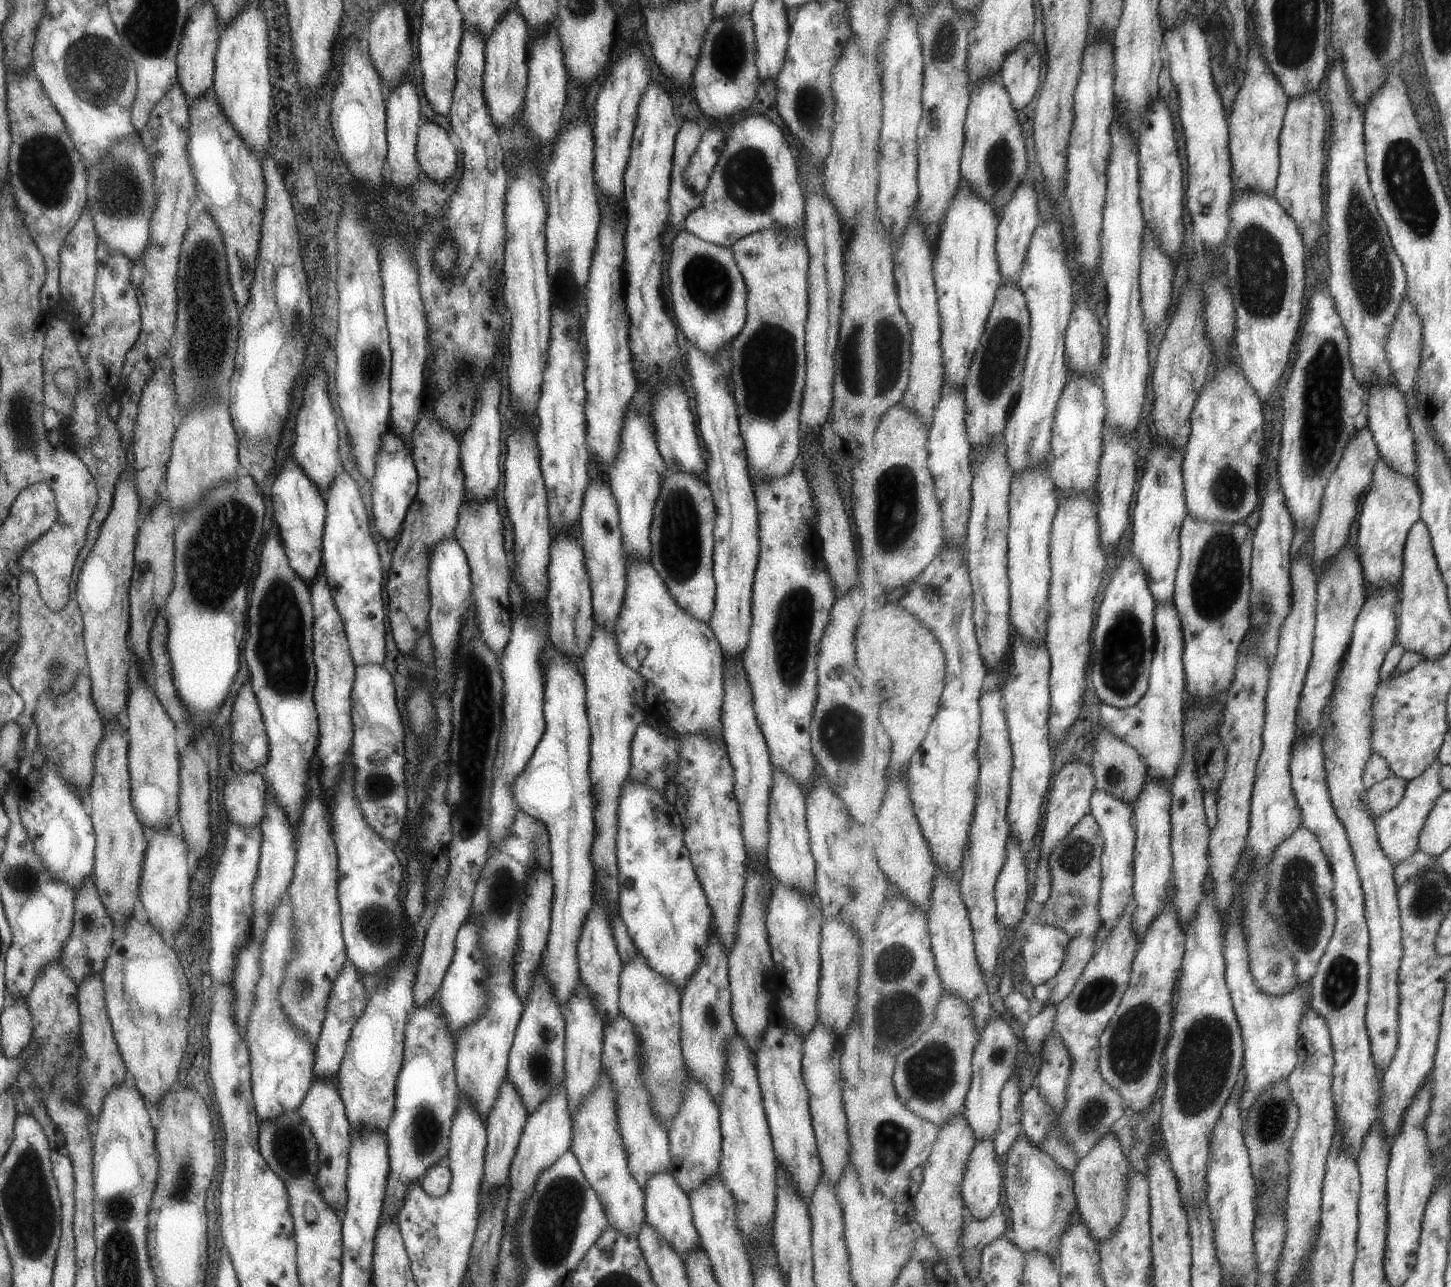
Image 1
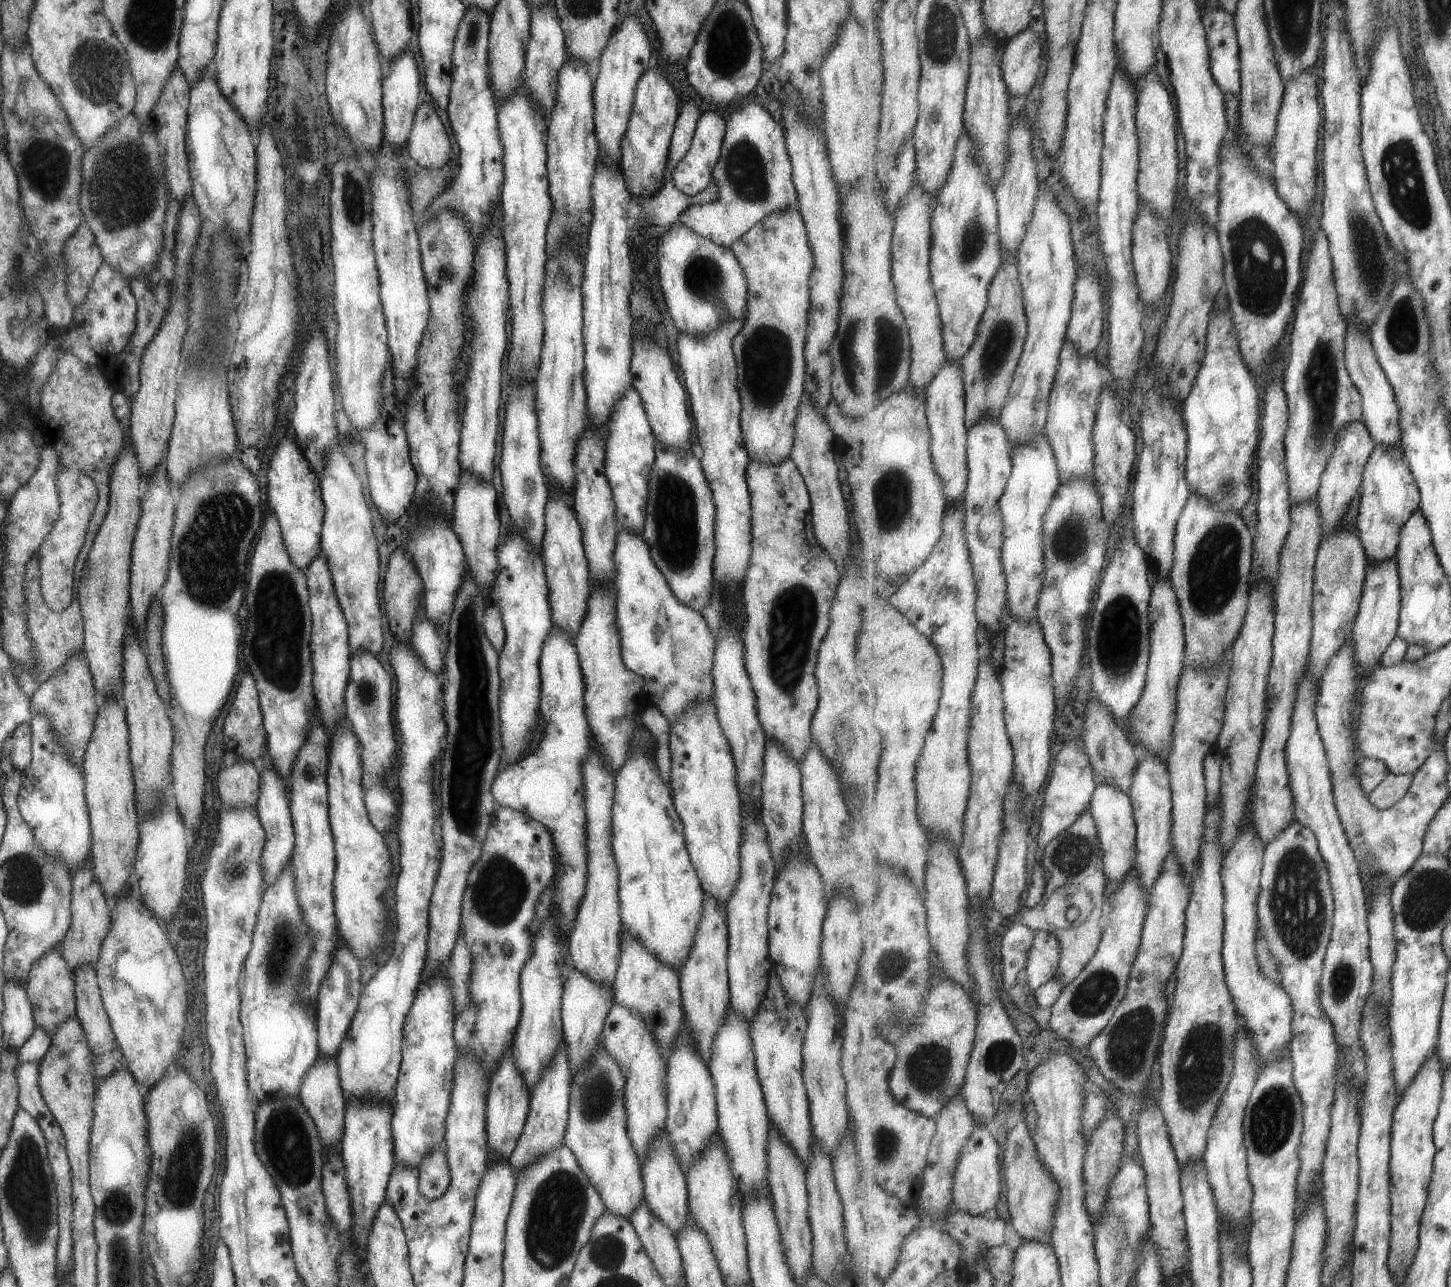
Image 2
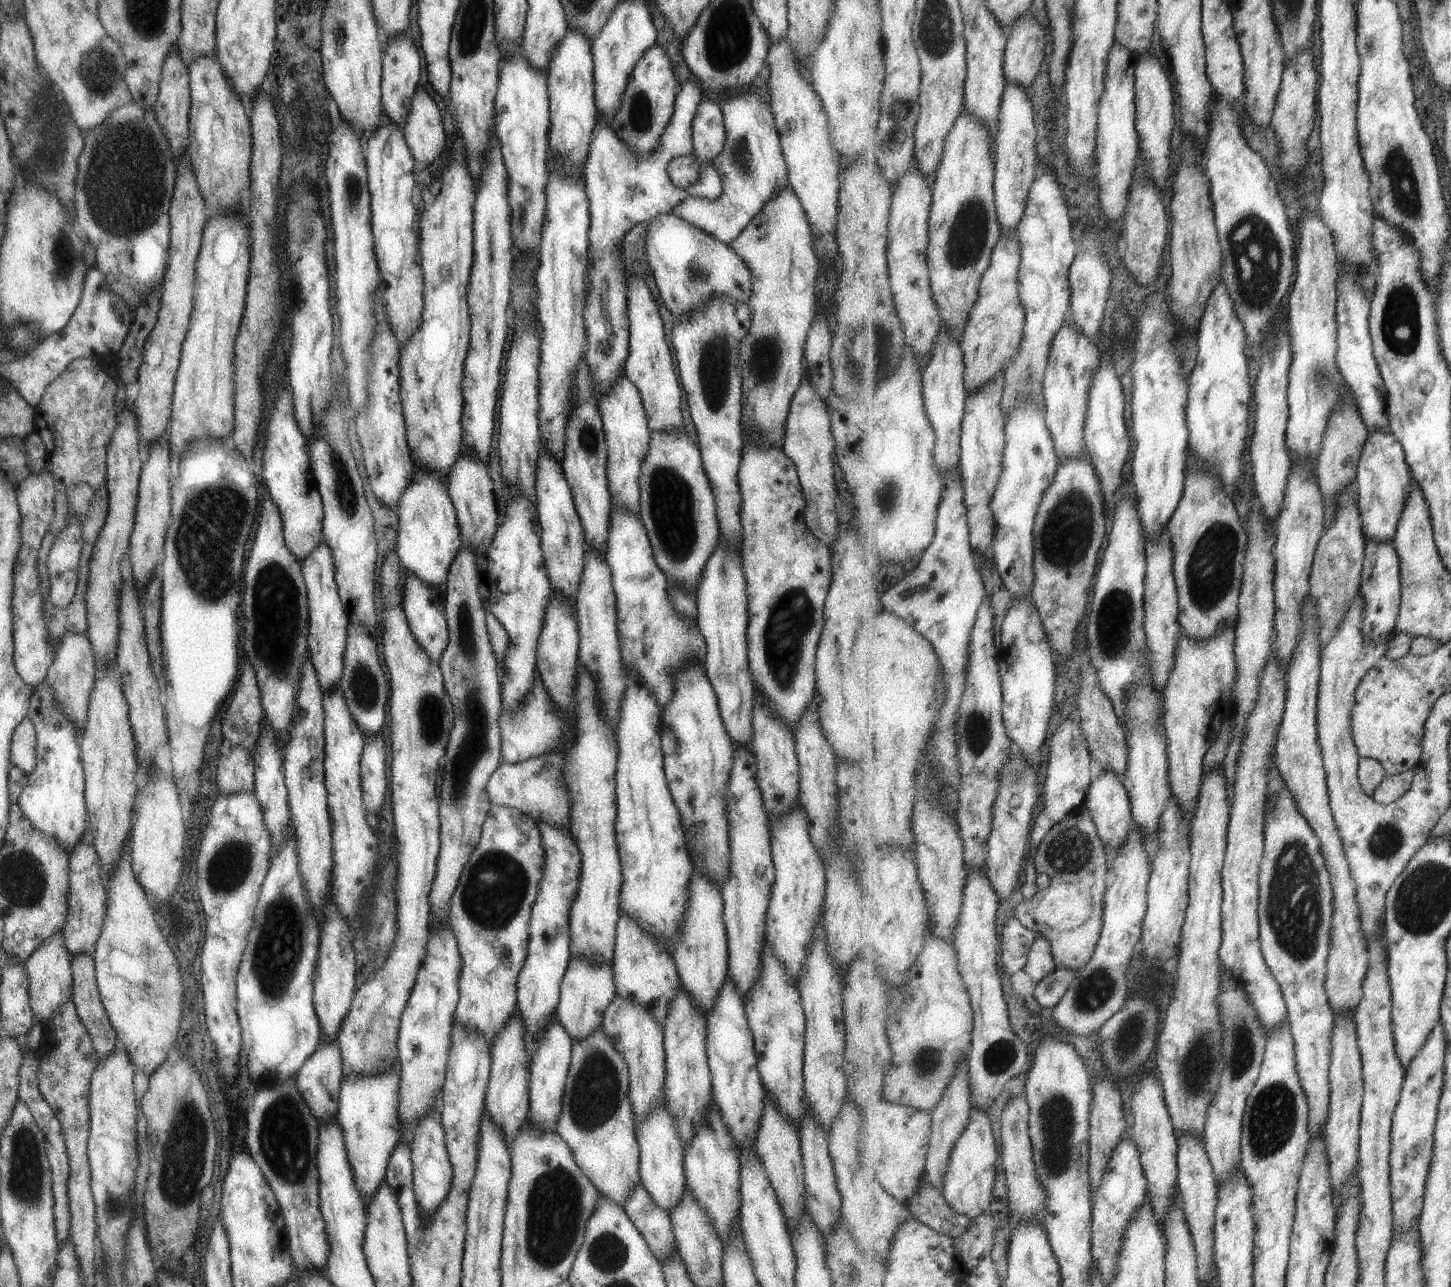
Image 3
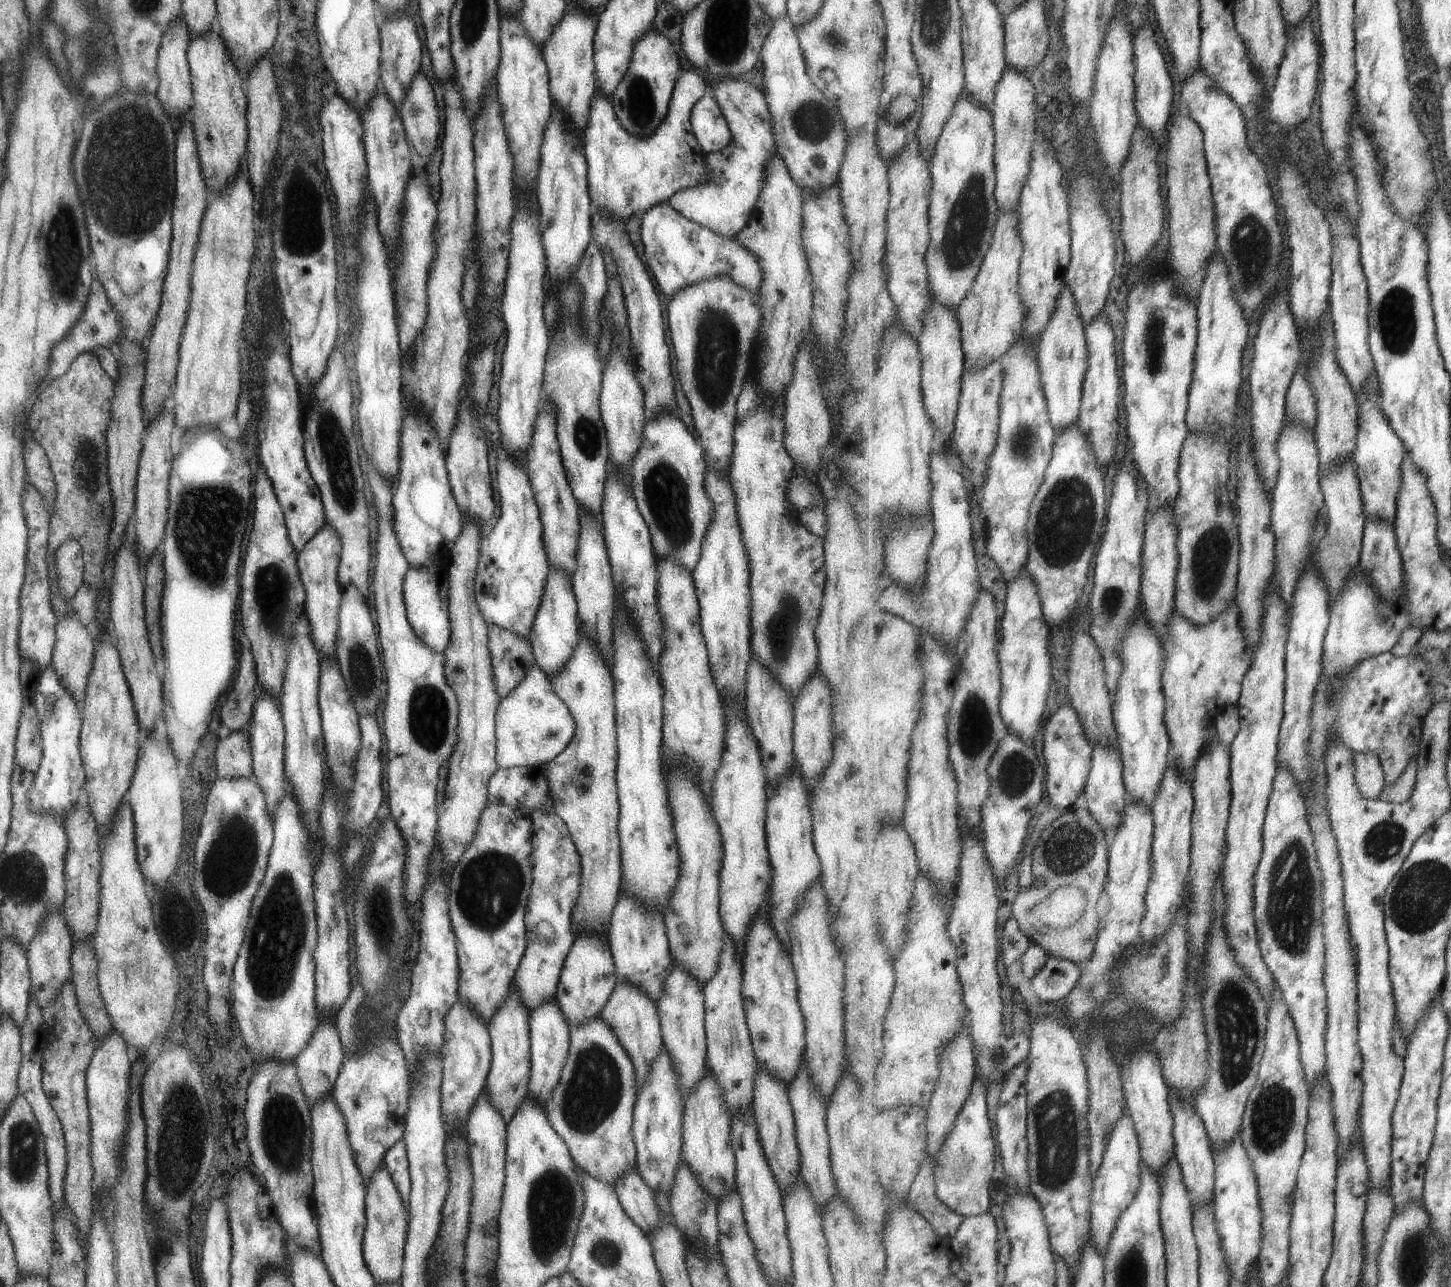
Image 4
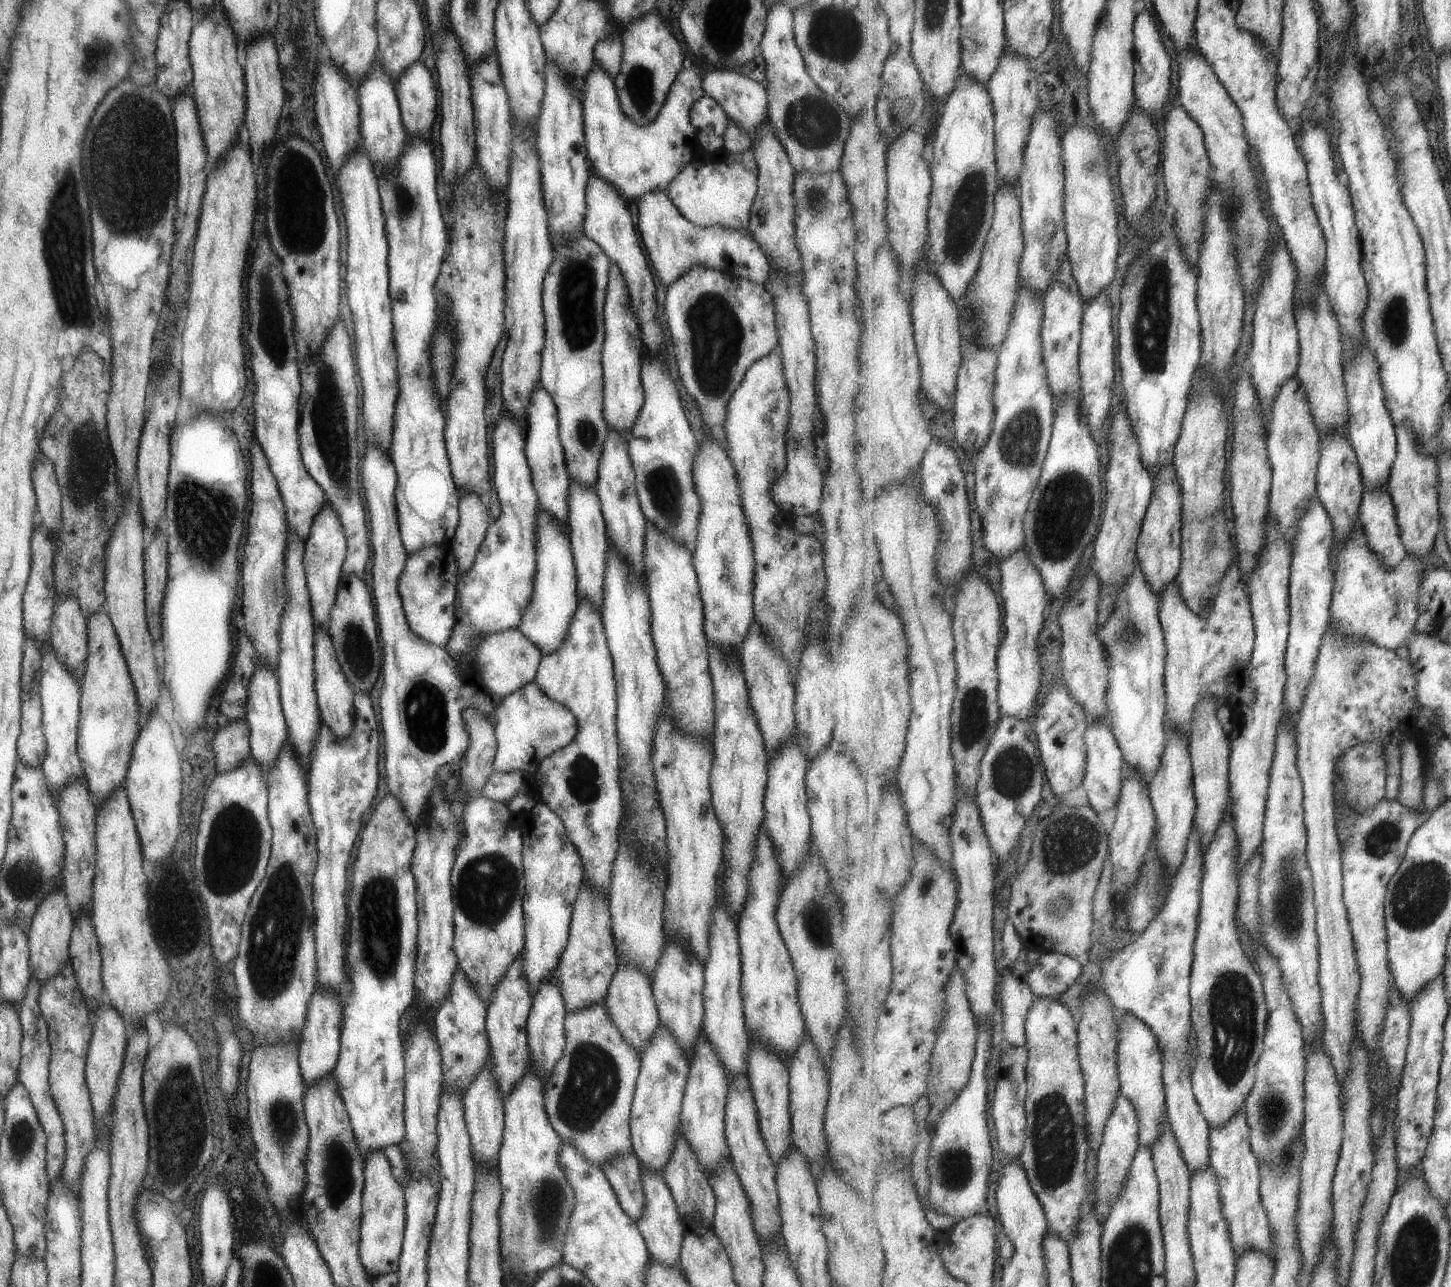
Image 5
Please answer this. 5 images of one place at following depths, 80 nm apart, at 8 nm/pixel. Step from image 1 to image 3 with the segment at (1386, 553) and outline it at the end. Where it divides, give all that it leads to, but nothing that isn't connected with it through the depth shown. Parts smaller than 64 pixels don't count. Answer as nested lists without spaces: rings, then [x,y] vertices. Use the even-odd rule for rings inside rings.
[[[1391,432],[1369,435],[1358,466],[1355,485],[1366,540],[1393,543],[1398,523],[1412,495],[1412,472],[1402,442]]]

